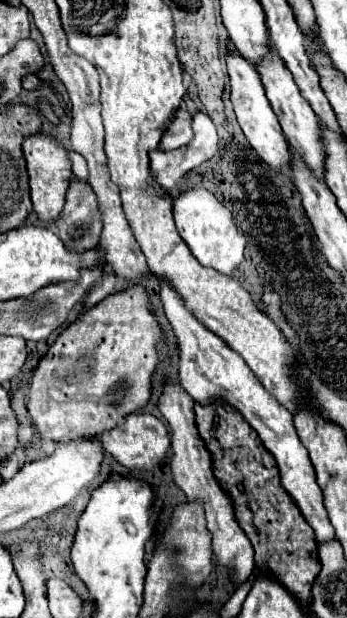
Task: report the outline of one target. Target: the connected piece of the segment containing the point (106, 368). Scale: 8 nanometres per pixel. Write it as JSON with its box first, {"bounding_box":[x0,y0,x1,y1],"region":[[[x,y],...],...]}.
{"bounding_box":[27,285,163,441],"region":[[[141,285],[109,295],[99,305],[81,313],[75,323],[59,333],[31,377],[27,415],[37,427],[37,433],[51,441],[75,441],[81,437],[99,437],[117,427],[125,415],[147,405],[151,397],[151,373],[159,363],[157,345],[161,343],[163,331],[149,307],[149,295]]]}

